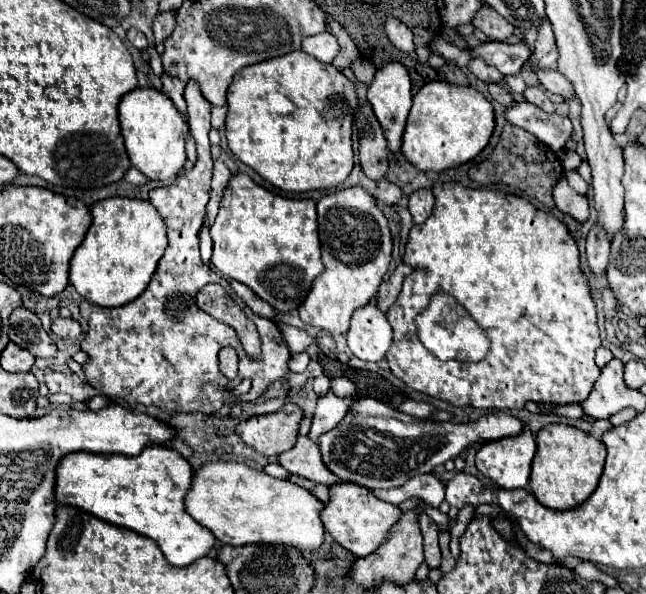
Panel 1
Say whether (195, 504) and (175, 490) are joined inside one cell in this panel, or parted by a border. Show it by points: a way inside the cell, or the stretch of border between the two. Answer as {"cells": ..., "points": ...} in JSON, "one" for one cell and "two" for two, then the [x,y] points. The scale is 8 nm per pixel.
{"cells":"two","points":[[195,471],[194,478],[192,479],[192,488],[188,491],[185,498],[185,508],[200,525],[209,529],[209,532],[212,532],[217,540]]}

